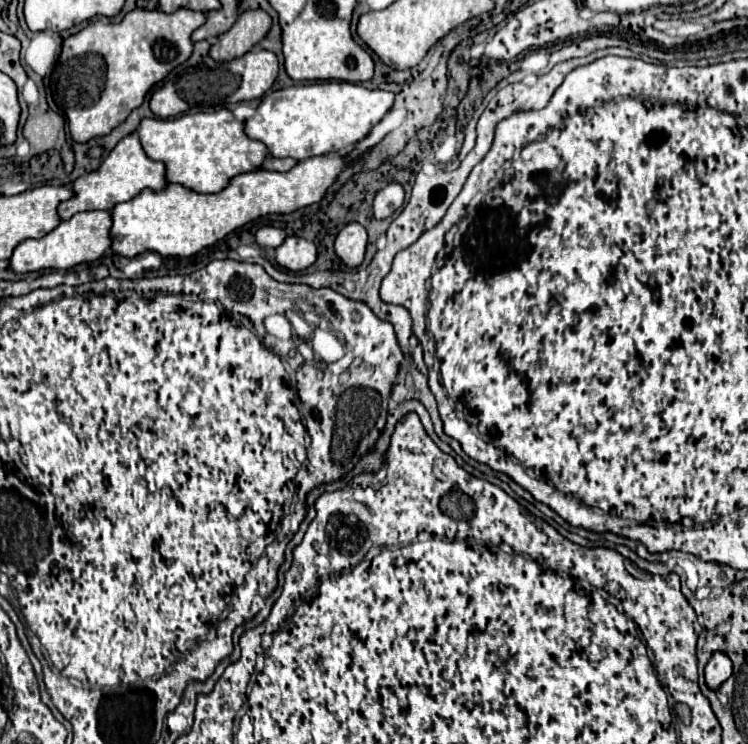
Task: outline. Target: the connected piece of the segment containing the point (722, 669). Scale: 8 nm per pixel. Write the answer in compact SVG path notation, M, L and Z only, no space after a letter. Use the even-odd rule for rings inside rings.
M714 653L704 669L706 685L712 691L718 691L720 685L732 675L732 661L726 657L726 653Z

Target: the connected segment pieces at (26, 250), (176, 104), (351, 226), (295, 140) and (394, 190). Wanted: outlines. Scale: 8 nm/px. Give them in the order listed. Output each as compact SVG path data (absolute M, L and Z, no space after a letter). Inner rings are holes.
M110 211L76 213L72 219L62 221L48 235L20 243L10 257L10 269L16 273L28 273L28 271L38 271L38 269L72 269L80 263L98 261L112 247L110 229L112 229Z
M172 81L164 83L162 87L158 87L158 89L152 93L152 97L150 97L150 111L152 111L156 117L162 117L162 119L178 117L178 115L186 113L188 109L190 109L190 105L184 103L184 99L178 97Z
M348 223L336 237L334 249L336 255L344 261L348 267L358 267L364 261L364 251L366 251L366 229L360 223Z
M342 81L313 82L292 85L272 91L258 107L258 117L246 121L246 135L262 141L272 157L292 157L304 161L316 155L344 151L362 141L376 123L382 121L394 103L392 91L372 91Z
M390 183L384 189L380 189L374 197L374 217L386 219L394 211L398 211L404 203L404 189L398 183Z

